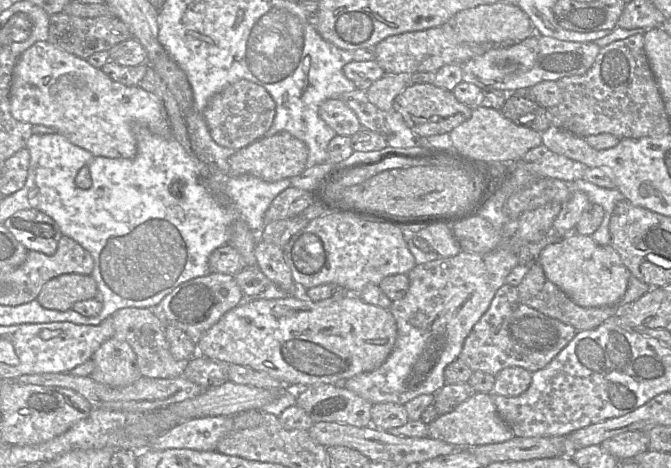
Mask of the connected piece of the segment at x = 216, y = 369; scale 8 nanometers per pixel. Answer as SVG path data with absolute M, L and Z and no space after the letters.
M198 353L189 360L182 376L207 390L228 380L229 366L228 362L211 359Z

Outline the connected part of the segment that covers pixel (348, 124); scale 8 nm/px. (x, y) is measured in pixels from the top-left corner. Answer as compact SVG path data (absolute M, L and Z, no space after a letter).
M338 97L322 102L318 108L318 115L341 136L351 137L362 127L357 115Z

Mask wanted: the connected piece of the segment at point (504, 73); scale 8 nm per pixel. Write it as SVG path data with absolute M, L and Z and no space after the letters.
M534 33L507 46L493 46L483 55L462 65L462 80L481 89L493 88L512 92L531 88L542 81L558 81L564 77L585 74L593 65L600 47L592 43L561 41Z

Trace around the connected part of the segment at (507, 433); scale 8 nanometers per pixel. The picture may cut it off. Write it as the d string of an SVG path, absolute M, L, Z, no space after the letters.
M475 392L467 400L455 406L451 412L439 415L428 424L428 437L460 448L504 442L514 436L511 427L498 414L492 394L481 392Z

